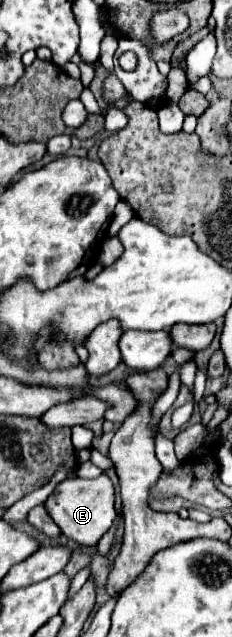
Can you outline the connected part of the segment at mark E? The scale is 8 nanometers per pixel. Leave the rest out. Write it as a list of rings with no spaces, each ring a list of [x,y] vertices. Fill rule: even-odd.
[[[104,473],[96,479],[66,479],[64,483],[56,485],[52,495],[44,501],[44,509],[68,539],[94,547],[98,539],[112,527],[116,517],[114,485]]]

